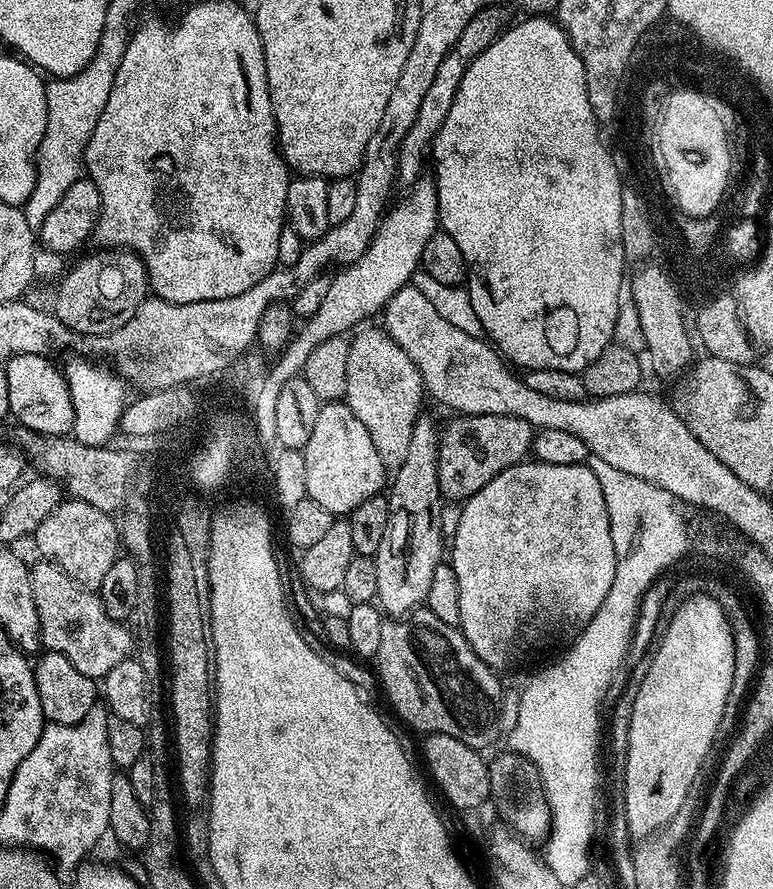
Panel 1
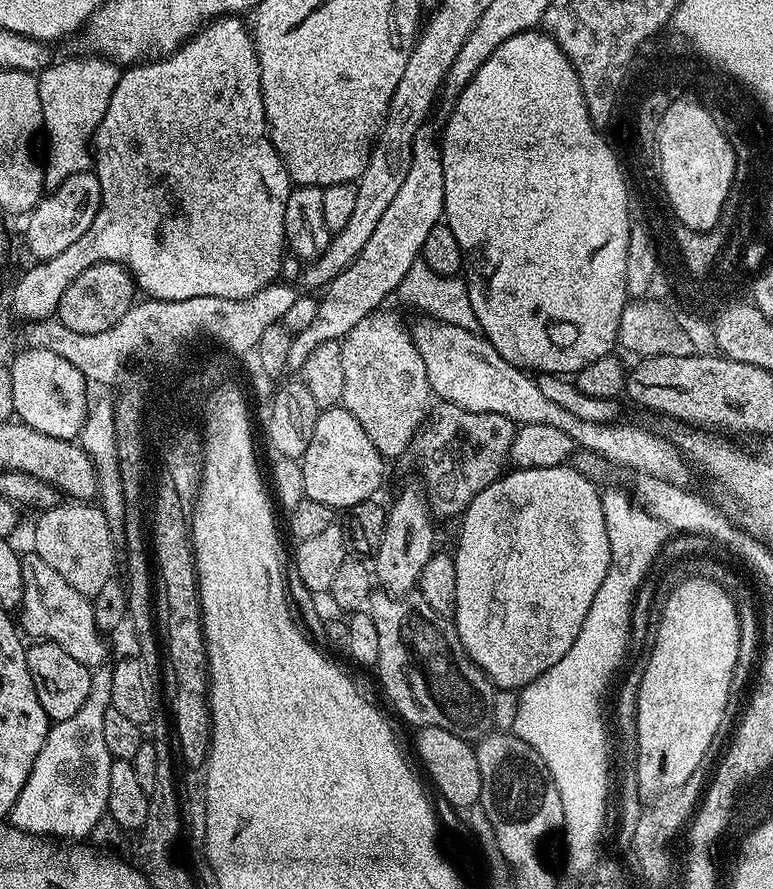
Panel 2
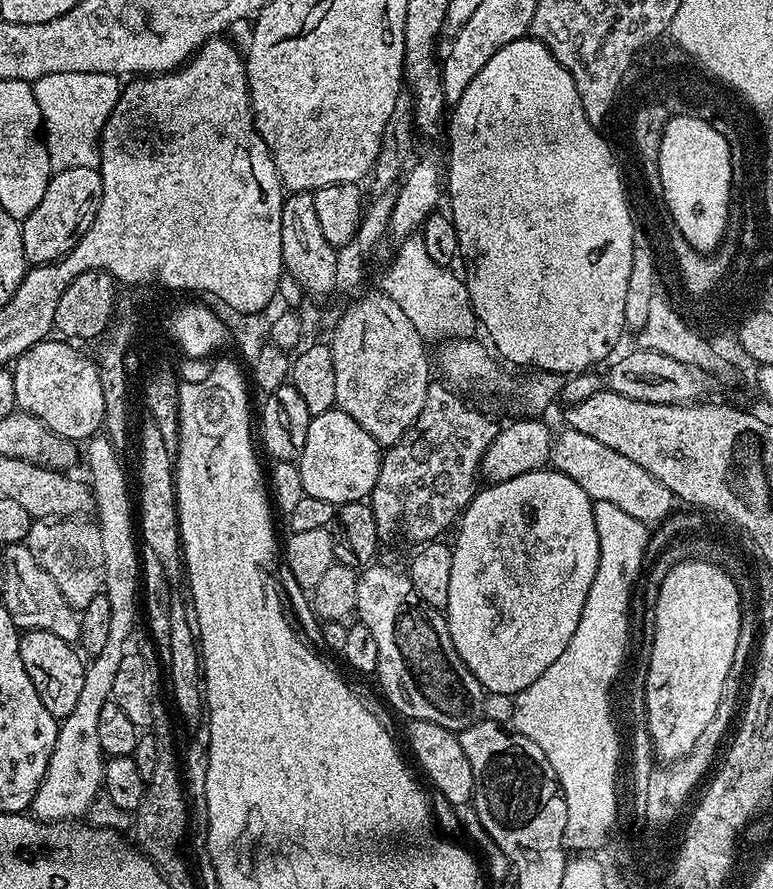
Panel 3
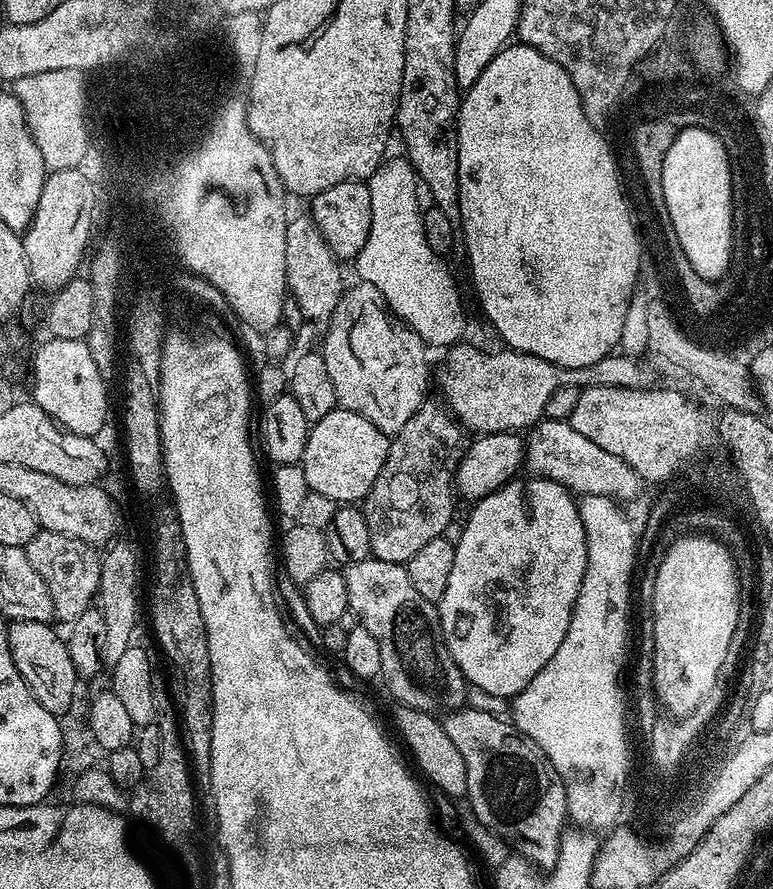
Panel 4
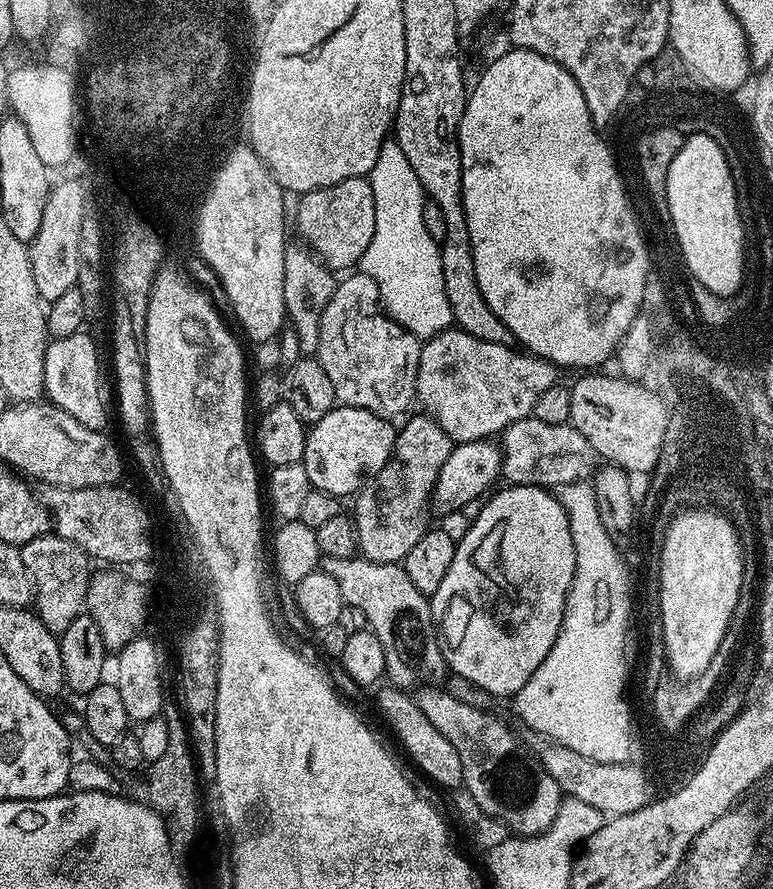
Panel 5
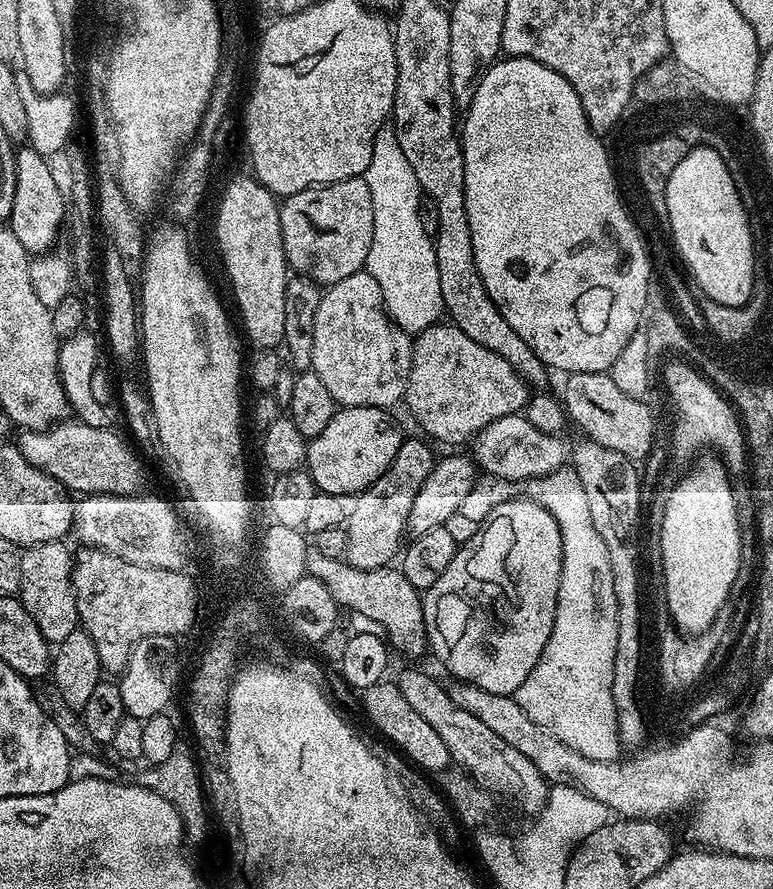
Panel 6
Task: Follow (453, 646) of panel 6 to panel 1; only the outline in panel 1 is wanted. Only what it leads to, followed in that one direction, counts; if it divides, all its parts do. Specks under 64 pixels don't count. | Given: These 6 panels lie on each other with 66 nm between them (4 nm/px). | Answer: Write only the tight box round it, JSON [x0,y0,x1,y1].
[450,462,616,670]

